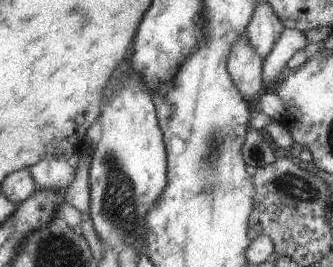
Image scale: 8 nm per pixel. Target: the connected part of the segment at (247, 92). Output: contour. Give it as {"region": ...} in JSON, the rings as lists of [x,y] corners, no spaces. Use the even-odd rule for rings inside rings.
{"region":[[[244,34],[231,47],[226,63],[233,84],[245,100],[260,99],[264,93],[262,89],[263,61]]]}

